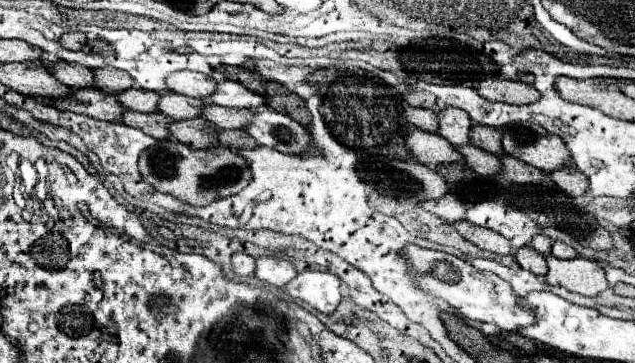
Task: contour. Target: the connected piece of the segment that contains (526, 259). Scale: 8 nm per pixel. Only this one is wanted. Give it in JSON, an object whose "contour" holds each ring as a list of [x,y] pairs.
{"contour":[[[521,247],[521,249],[515,253],[515,259],[517,259],[517,263],[519,263],[523,269],[527,269],[527,271],[539,275],[539,277],[543,277],[543,275],[547,273],[545,257],[543,257],[541,253],[537,253],[535,249],[531,249],[531,247]]]}

